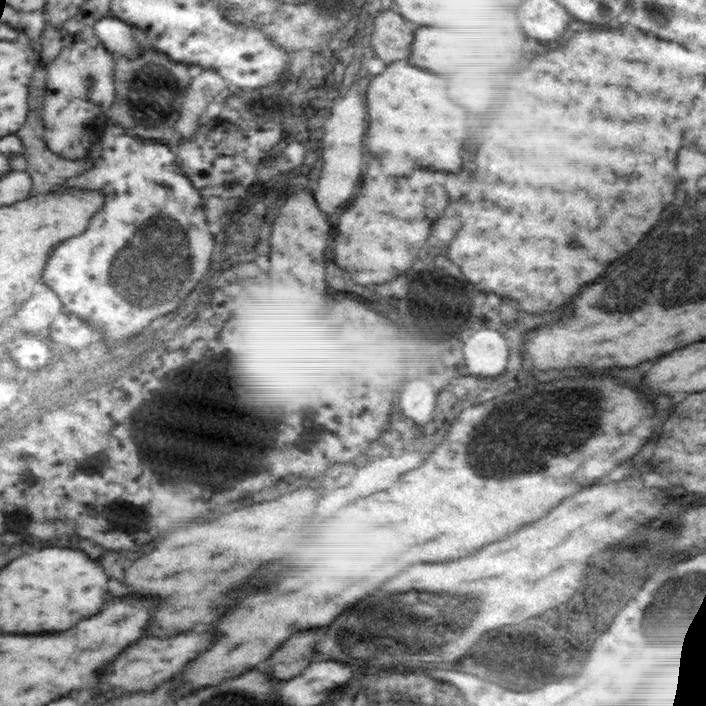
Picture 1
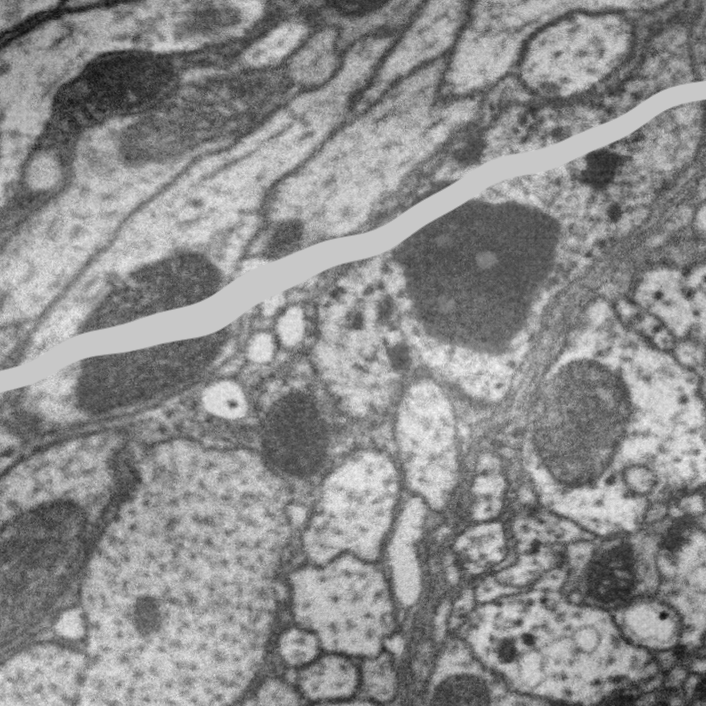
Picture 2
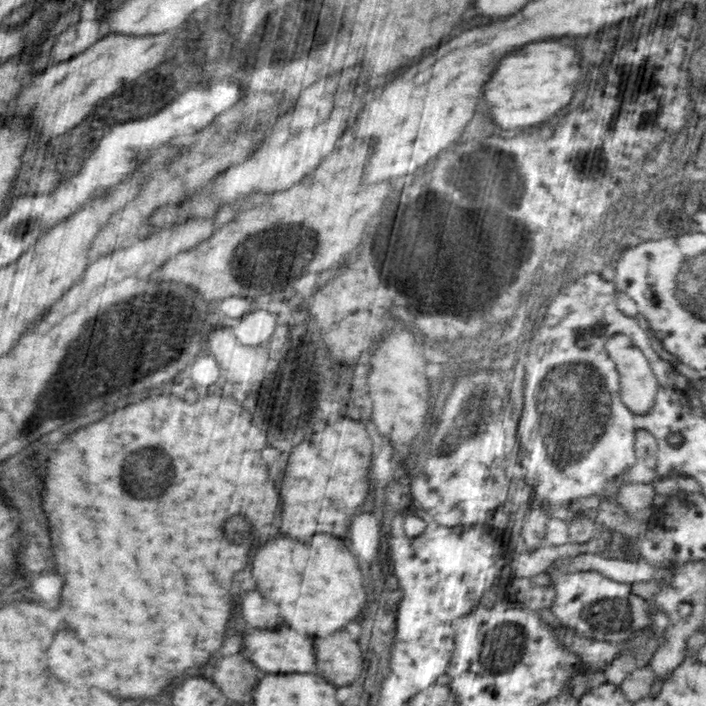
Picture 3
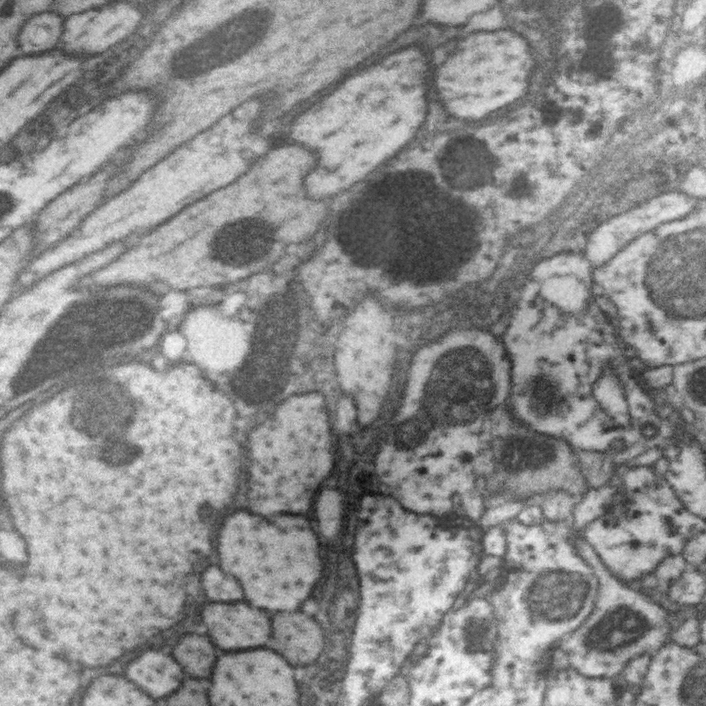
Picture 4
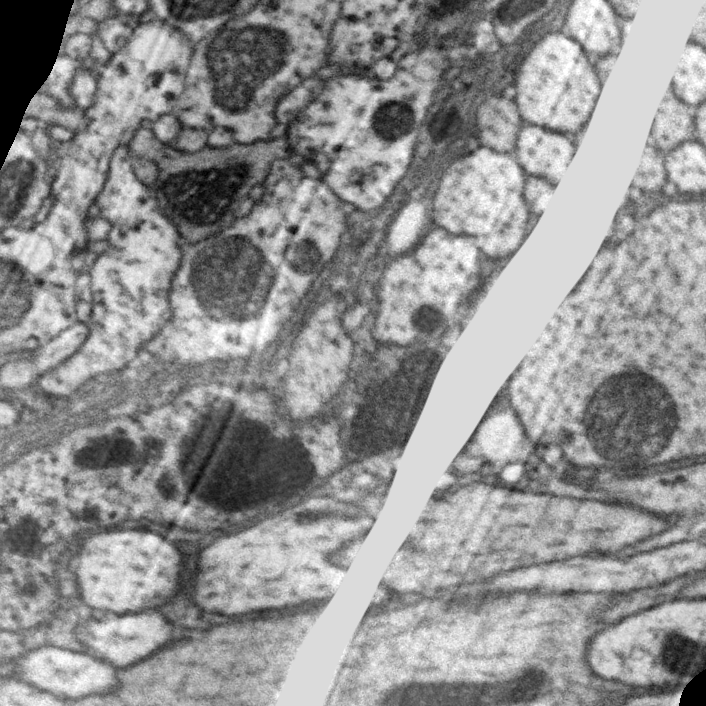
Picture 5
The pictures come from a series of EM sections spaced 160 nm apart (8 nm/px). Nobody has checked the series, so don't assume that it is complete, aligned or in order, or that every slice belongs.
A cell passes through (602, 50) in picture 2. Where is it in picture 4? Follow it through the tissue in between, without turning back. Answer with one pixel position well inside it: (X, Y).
(487, 70)

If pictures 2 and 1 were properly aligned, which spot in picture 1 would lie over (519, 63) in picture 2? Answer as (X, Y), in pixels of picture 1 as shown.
(124, 587)

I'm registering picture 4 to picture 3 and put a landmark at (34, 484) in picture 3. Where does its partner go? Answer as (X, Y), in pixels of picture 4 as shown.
(4, 459)

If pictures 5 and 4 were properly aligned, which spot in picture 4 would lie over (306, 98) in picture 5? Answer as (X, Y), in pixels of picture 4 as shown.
(474, 584)

